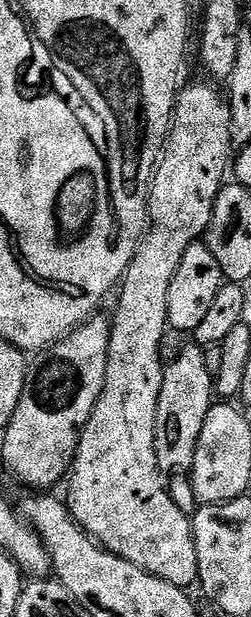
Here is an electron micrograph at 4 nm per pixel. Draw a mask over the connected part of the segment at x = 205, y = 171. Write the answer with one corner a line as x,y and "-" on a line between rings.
197,81
186,89
184,86
177,94
169,136
165,139
157,168
153,170
153,183
149,186
147,228
141,242
137,244
125,276
121,278
119,292
116,294
117,310
111,316
109,327
105,386
99,395
99,403
95,403
91,419
80,430
73,467
67,474
67,504
77,526
108,553
127,559
135,563
135,567
183,590
188,590
189,584
197,581
193,522
190,514
175,507
166,478
157,465
155,427
159,411
159,391
165,378
165,365
161,361
161,340
167,334
169,324
167,291
171,291
171,279
175,279
175,271
179,271
183,251
198,244
208,234
217,196
221,186
227,181
225,168
228,165
230,168
231,154
235,149
231,139
229,102
223,96
222,90
221,93
217,90
220,88
216,84
205,81

